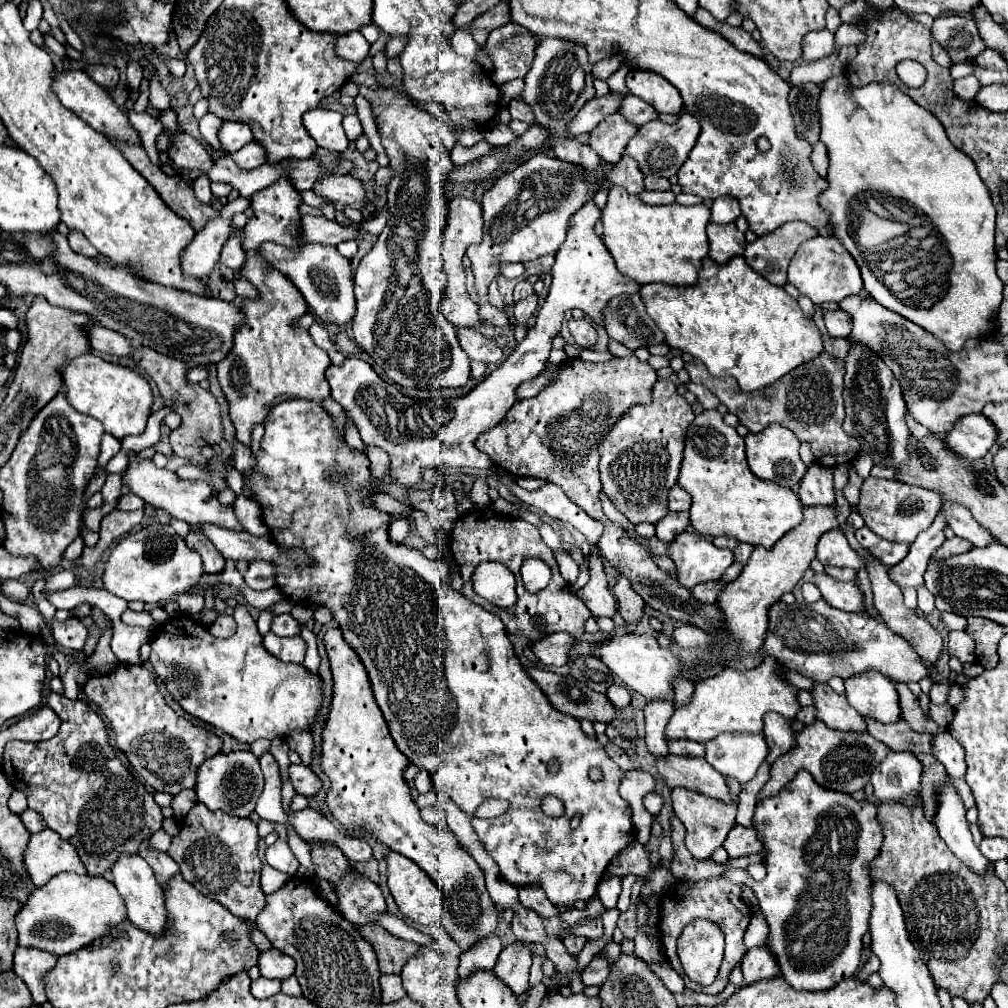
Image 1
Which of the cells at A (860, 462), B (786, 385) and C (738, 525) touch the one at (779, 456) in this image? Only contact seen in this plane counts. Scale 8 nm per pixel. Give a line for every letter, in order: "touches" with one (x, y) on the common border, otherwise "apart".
A: apart
B: touches (781, 425)
C: touches (755, 475)

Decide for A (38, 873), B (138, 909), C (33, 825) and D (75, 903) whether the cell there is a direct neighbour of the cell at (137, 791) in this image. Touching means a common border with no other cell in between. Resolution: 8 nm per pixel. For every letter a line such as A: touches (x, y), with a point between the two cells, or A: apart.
A: touches (72, 844)
B: touches (122, 855)
C: touches (39, 815)
D: touches (94, 875)

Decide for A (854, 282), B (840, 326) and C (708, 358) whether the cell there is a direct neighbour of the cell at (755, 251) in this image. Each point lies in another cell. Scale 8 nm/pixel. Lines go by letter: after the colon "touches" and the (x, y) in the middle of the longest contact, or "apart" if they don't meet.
A: touches (795, 252)
B: apart
C: touches (759, 273)

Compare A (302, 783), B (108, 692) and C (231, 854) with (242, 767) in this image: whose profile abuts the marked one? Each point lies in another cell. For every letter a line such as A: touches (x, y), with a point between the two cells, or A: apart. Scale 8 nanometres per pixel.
A: apart
B: touches (201, 765)
C: touches (221, 811)

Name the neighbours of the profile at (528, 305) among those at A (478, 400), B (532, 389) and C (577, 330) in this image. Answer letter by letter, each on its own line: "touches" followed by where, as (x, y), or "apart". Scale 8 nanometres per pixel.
A: touches (525, 335)
B: apart
C: apart

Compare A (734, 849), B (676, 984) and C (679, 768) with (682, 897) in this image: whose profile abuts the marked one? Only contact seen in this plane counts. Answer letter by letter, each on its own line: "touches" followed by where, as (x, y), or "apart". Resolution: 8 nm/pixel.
A: apart
B: touches (676, 972)
C: apart

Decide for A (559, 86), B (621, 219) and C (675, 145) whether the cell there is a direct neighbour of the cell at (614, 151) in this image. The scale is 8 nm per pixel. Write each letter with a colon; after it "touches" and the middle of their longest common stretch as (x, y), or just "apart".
A: touches (595, 152)
B: apart
C: touches (629, 140)

